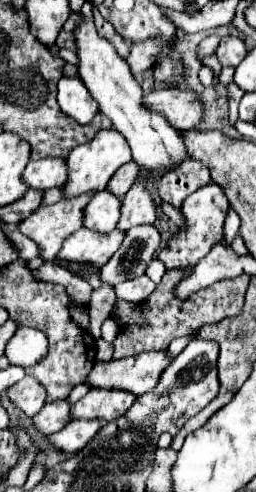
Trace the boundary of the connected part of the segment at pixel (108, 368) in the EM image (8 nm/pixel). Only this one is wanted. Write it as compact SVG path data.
M144 352L140 356L130 356L124 360L98 362L86 376L84 384L88 388L106 388L106 390L126 390L134 396L150 392L160 378L160 372L172 360L166 352Z

